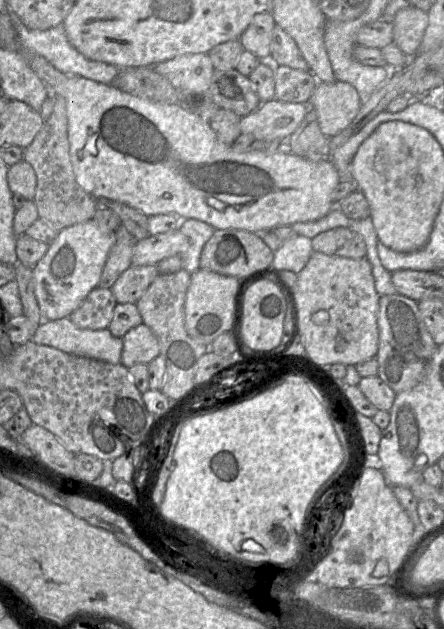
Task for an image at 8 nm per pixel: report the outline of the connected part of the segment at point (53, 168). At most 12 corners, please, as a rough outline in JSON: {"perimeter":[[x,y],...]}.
{"perimeter":[[66,102],[23,160],[36,174],[39,218],[60,231],[92,219],[97,200],[75,179]]}

